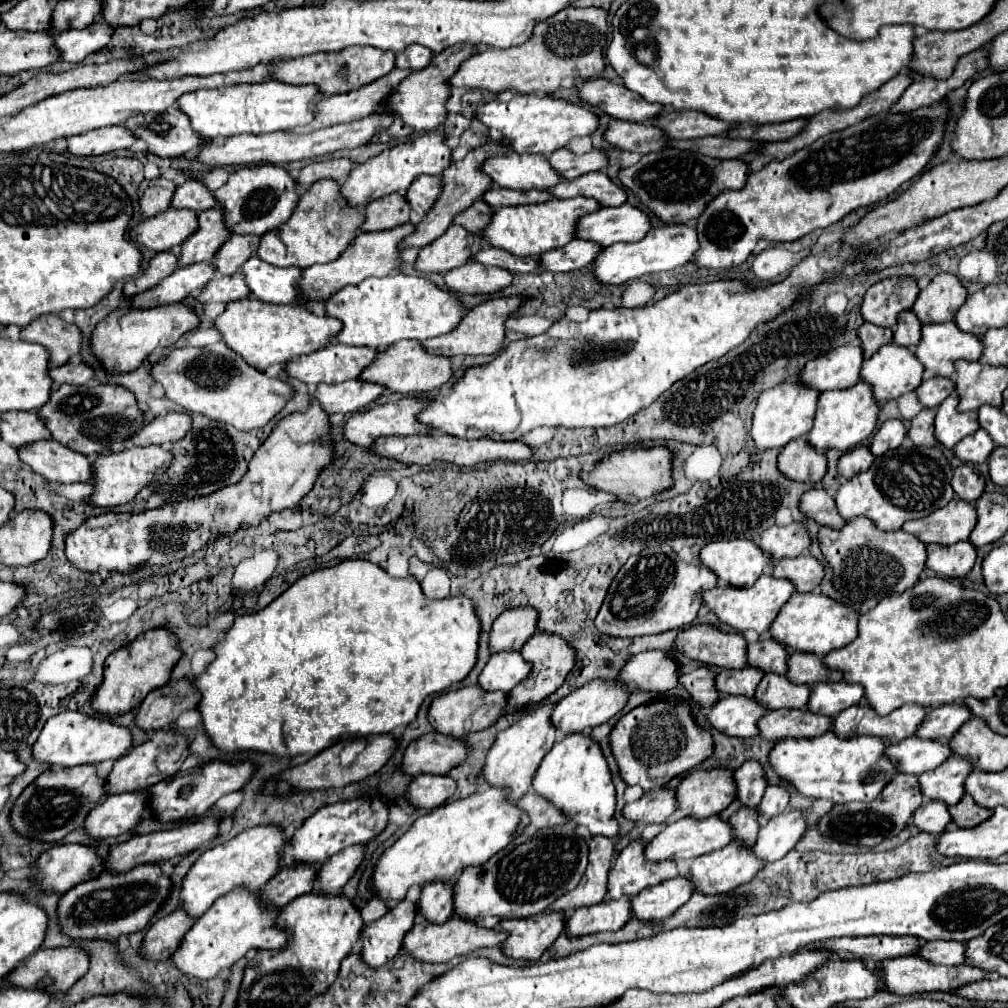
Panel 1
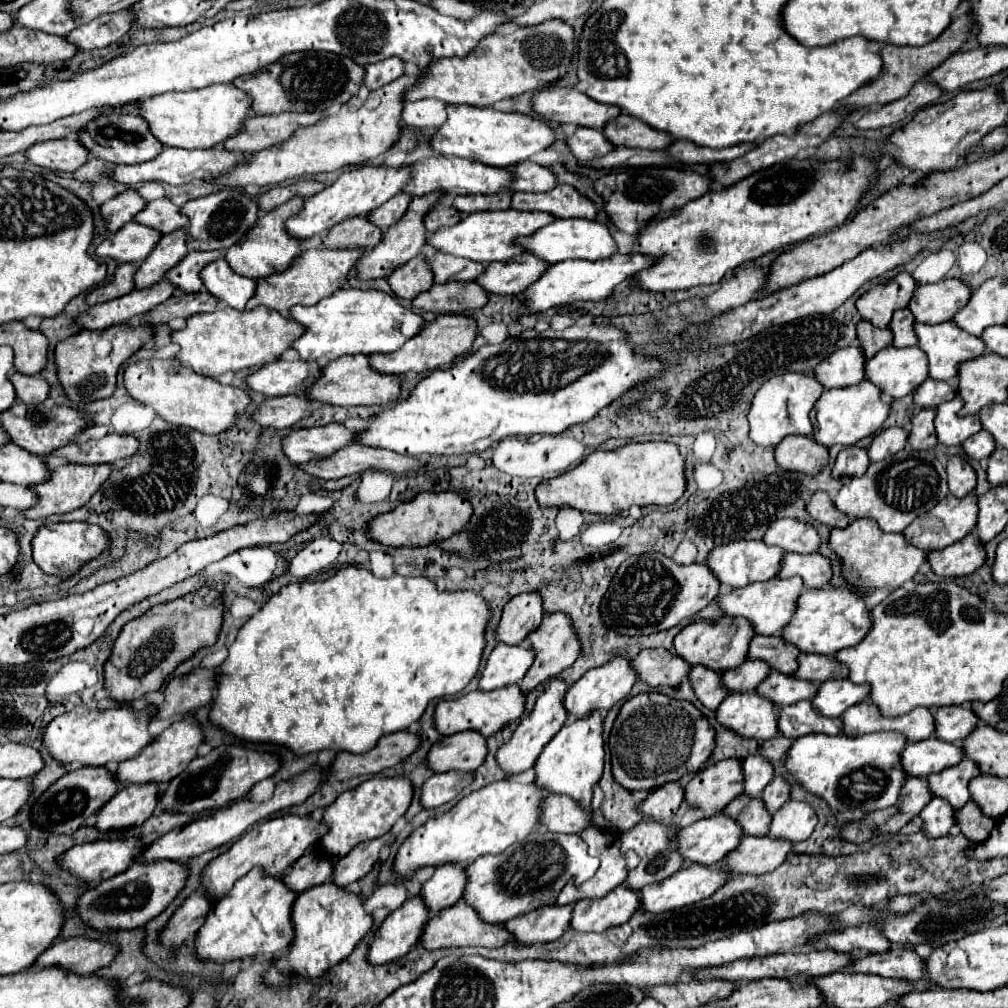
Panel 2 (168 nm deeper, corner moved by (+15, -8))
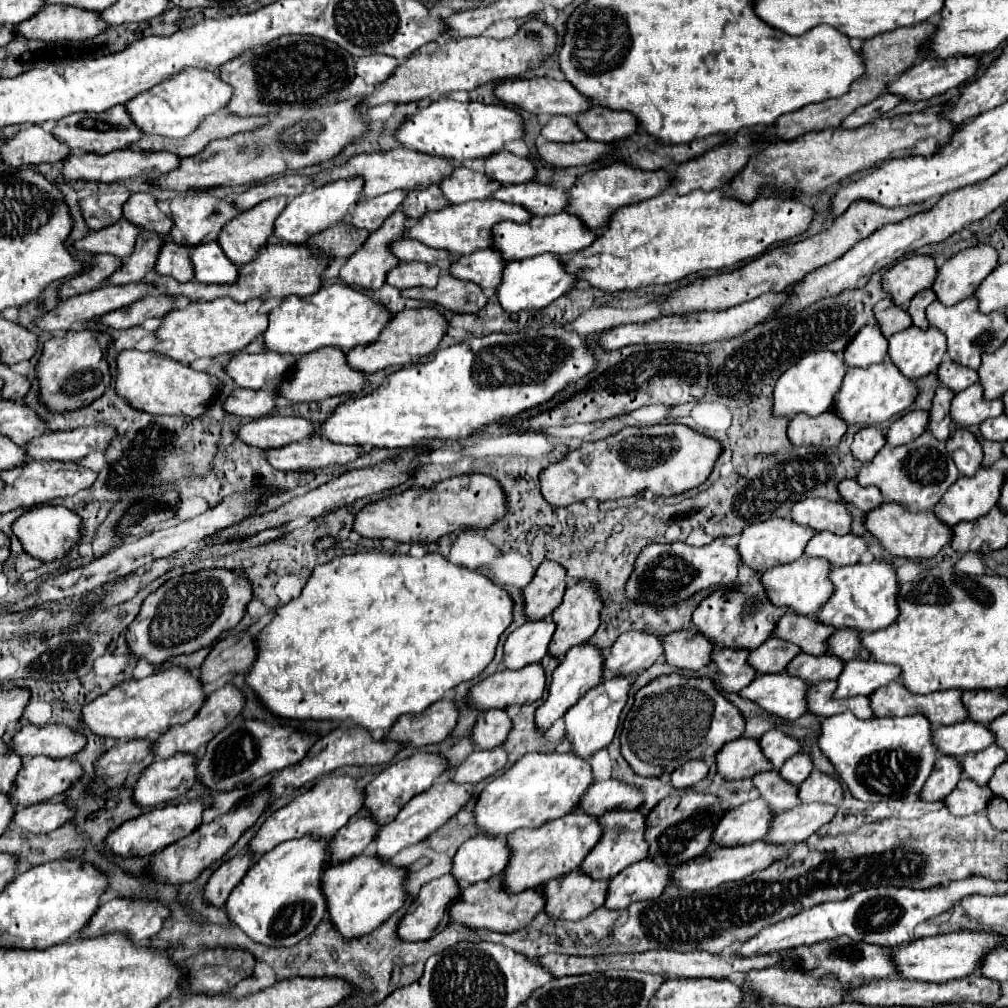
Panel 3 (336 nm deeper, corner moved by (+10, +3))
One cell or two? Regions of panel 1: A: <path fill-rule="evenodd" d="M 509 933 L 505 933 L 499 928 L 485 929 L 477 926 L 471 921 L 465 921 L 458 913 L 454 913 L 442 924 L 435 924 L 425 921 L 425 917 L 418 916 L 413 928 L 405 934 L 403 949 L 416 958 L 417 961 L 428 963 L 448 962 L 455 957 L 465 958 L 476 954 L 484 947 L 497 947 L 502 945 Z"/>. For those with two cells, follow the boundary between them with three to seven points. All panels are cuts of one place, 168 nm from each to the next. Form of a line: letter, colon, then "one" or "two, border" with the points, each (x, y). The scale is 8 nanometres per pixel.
A: one

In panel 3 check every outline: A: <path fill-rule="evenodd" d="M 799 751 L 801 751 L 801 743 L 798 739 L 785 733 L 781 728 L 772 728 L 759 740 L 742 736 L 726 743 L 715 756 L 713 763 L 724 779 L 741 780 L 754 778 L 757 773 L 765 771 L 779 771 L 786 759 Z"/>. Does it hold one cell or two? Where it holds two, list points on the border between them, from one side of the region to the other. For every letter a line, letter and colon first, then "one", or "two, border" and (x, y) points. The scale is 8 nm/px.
A: two, border (759, 740), (761, 751), (774, 769)

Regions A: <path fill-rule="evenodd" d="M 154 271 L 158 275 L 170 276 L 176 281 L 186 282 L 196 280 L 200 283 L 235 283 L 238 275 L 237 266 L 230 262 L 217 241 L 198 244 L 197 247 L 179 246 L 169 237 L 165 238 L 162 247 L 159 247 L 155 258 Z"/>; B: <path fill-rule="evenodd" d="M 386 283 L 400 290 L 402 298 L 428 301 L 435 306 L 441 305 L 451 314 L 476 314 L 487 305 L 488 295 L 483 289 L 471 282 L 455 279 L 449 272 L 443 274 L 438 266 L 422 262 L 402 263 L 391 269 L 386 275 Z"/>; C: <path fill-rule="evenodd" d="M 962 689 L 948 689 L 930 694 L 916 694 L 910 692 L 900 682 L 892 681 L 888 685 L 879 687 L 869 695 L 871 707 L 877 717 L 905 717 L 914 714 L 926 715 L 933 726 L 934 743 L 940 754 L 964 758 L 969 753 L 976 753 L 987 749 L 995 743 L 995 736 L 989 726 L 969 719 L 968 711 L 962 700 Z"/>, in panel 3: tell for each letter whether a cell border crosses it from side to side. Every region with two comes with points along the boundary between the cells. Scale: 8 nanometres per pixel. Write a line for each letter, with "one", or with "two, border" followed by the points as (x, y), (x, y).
A: two, border (190, 249), (187, 260), (190, 263), (194, 279)
B: two, border (442, 273), (432, 287), (421, 285), (400, 290)
C: two, border (968, 718), (952, 724), (937, 725), (933, 728)

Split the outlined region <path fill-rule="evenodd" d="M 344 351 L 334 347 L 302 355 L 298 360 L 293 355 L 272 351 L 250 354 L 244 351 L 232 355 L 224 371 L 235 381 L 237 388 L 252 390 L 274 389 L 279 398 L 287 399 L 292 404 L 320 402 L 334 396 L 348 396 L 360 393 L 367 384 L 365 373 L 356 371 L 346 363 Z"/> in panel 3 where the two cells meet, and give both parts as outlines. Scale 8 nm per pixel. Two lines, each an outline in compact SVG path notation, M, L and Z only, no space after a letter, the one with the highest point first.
M324 347L321 350L299 357L291 372L278 382L274 390L279 398L287 399L292 404L320 402L334 396L348 396L360 393L367 384L365 373L356 371L346 363L344 351L334 347Z
M268 350L257 355L241 351L232 355L223 370L236 382L237 388L269 390L291 372L296 361L293 355Z

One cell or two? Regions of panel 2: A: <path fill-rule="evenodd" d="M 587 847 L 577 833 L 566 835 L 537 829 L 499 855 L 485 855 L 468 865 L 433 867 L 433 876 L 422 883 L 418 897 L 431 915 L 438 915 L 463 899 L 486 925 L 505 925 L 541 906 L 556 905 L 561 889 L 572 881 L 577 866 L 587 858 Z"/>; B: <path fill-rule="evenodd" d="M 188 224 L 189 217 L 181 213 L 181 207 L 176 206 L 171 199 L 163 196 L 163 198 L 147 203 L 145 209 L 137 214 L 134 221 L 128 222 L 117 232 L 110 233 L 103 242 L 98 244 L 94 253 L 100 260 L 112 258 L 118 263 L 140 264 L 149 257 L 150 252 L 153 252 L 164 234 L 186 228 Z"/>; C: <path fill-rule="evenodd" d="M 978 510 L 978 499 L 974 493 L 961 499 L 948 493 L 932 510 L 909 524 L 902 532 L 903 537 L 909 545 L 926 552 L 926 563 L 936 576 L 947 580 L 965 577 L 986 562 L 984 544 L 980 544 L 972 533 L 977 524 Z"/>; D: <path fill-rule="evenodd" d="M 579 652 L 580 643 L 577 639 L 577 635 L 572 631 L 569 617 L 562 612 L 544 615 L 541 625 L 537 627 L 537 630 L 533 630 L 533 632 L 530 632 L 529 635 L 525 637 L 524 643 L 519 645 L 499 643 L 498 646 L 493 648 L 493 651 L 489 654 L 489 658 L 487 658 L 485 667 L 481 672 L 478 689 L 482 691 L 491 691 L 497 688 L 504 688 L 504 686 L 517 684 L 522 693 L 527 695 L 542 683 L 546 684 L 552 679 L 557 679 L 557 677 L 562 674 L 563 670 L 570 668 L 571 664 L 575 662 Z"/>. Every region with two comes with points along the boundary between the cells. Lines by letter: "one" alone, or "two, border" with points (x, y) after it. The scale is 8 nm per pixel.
A: two, border (466, 865), (465, 882), (462, 898)
B: two, border (133, 221), (144, 223), (163, 234)
C: two, border (971, 533), (967, 533), (957, 541), (940, 549), (932, 549), (926, 553)
D: two, border (523, 644), (531, 648), (533, 659), (518, 685)

